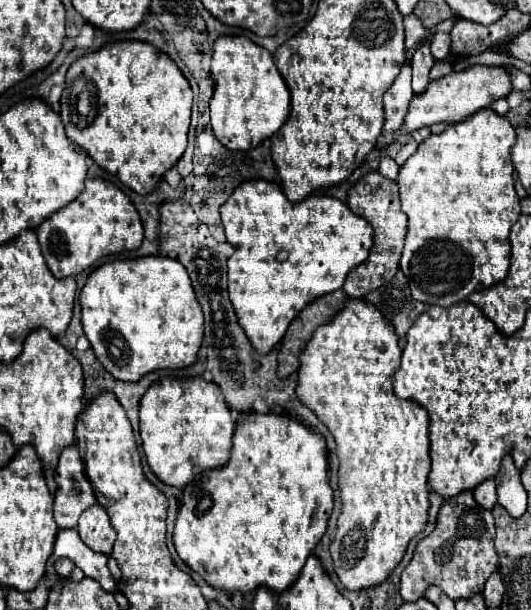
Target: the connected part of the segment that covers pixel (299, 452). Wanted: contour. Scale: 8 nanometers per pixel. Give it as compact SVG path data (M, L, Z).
M250 413L244 415L242 423L236 425L234 431L234 447L232 447L232 457L230 463L222 469L212 469L206 471L198 481L194 481L192 485L188 485L182 493L182 505L178 511L178 519L176 519L176 527L174 527L174 547L178 557L192 569L196 571L200 577L204 577L204 581L208 585L212 585L214 589L220 591L240 591L240 593L248 593L254 591L258 587L268 587L274 593L280 593L284 589L288 589L300 575L304 561L308 555L312 555L314 547L318 545L318 541L322 539L322 535L326 533L328 527L328 517L334 509L334 491L330 487L330 479L328 474L328 459L326 443L322 435L312 433L306 425L302 425L300 421L296 421L292 415L258 415L258 413Z

